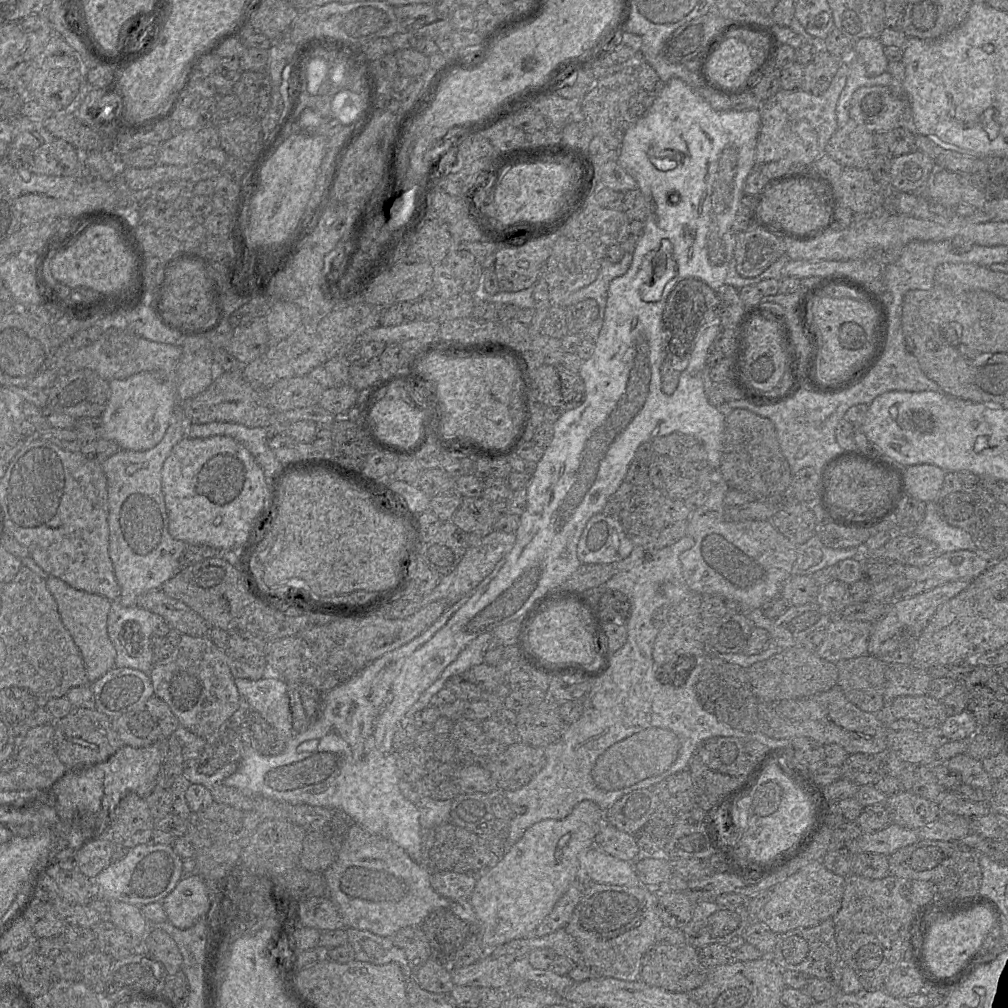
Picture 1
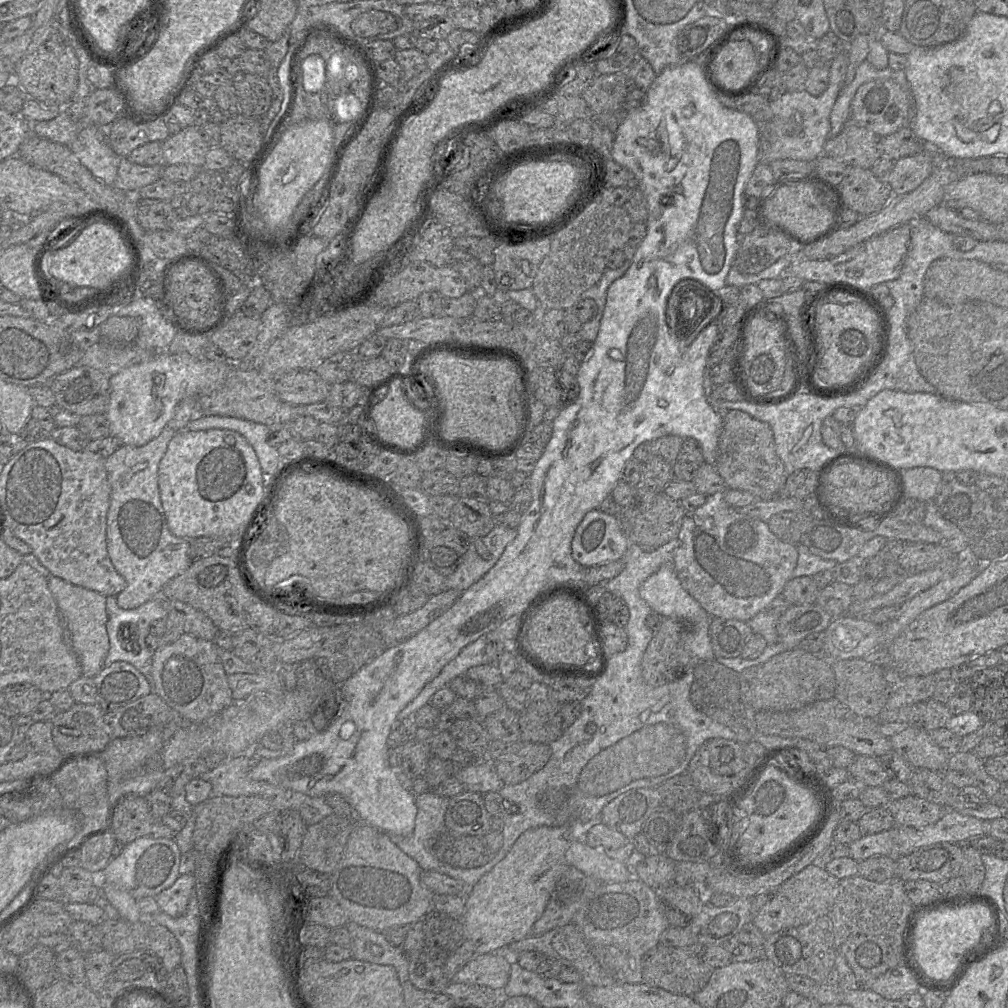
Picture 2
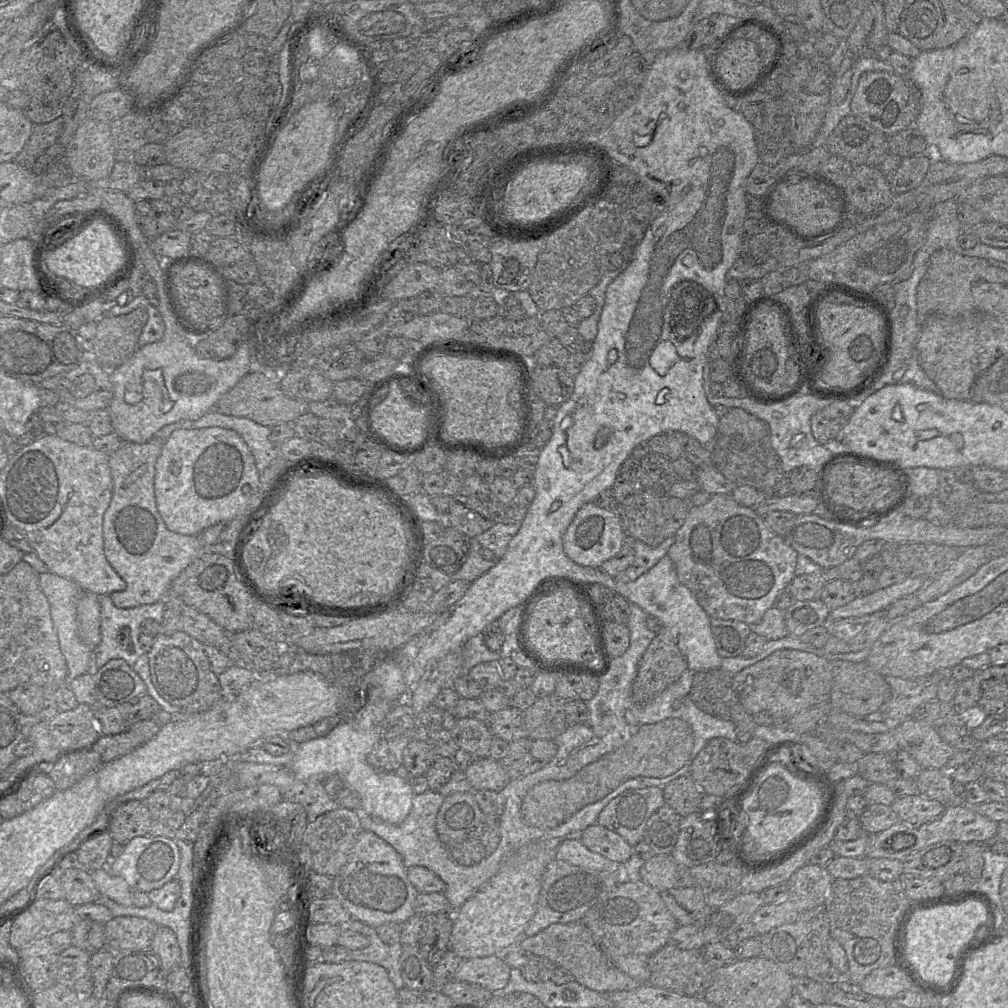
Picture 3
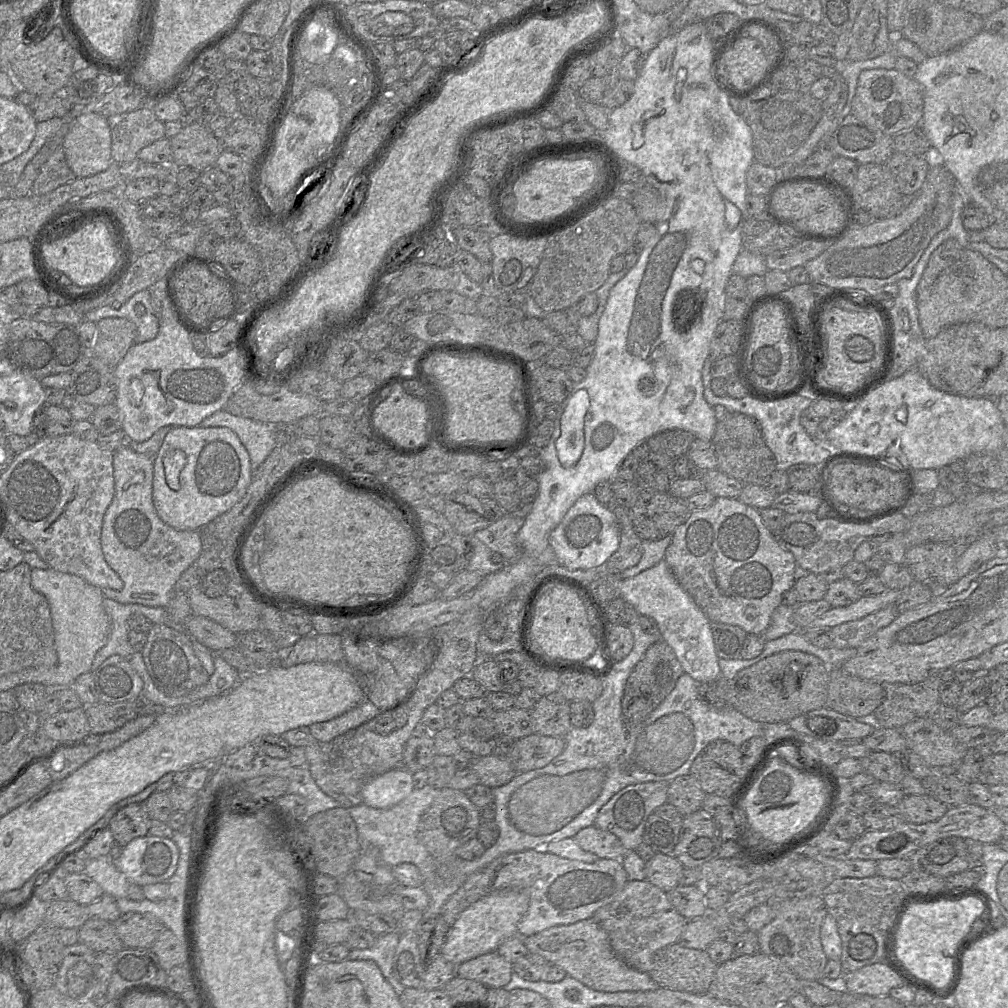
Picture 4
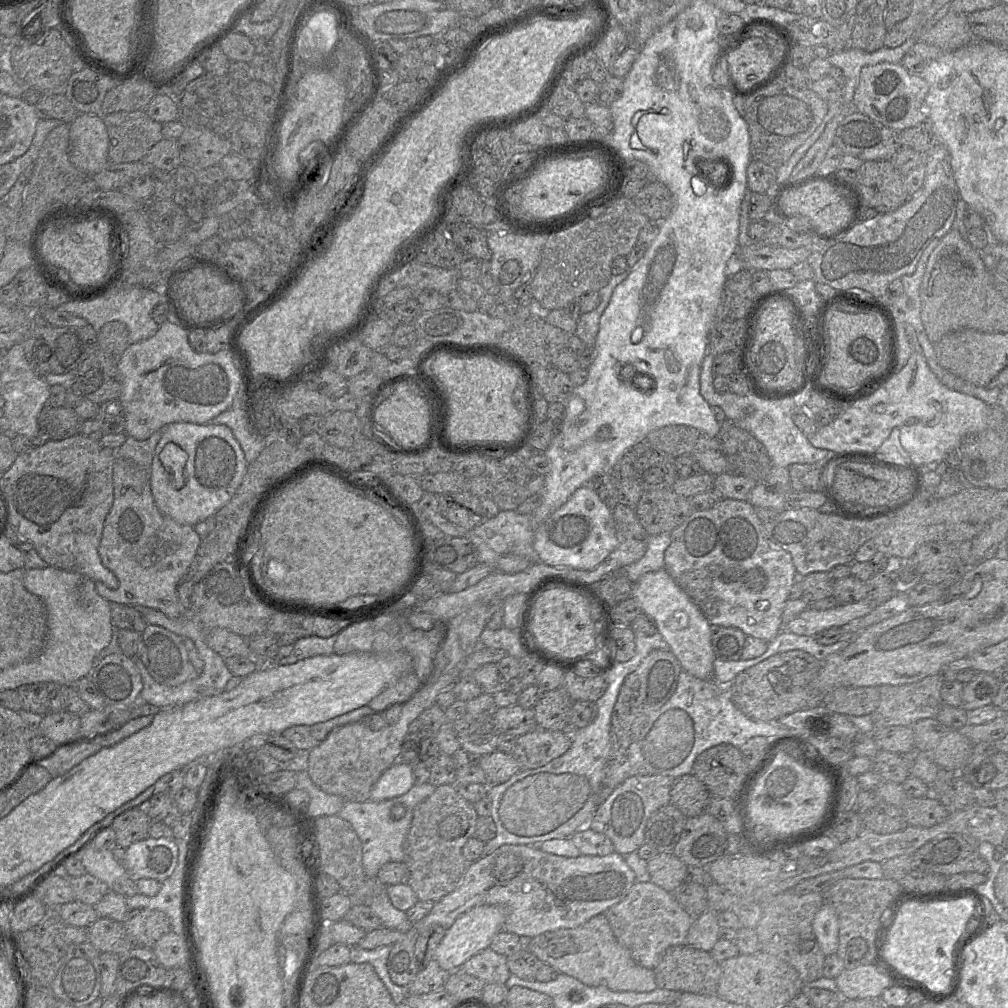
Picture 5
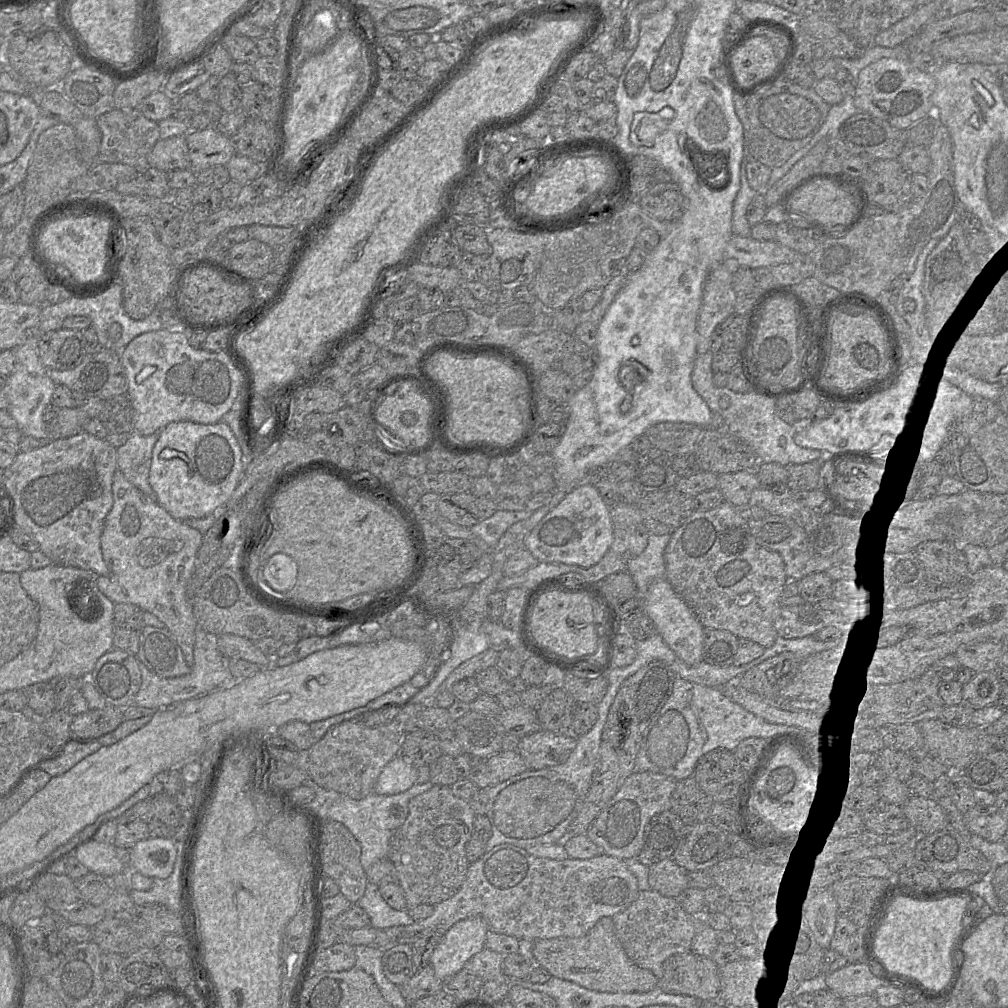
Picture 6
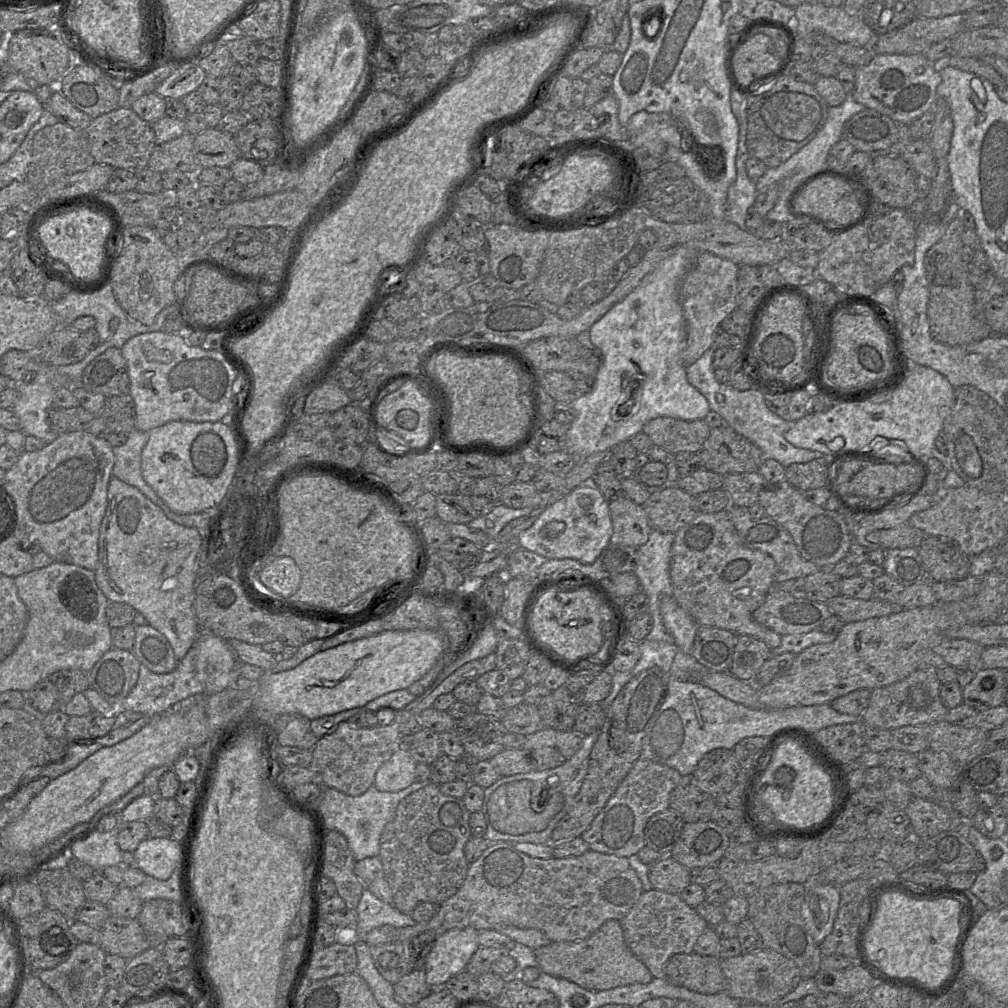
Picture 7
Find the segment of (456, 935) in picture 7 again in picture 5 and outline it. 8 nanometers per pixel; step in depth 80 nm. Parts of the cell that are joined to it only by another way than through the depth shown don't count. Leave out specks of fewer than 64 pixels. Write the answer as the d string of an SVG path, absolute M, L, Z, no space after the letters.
M482 905L460 915L437 946L434 959L447 972L460 969L472 956L489 948L493 937L503 930L506 920L506 909L497 905Z

